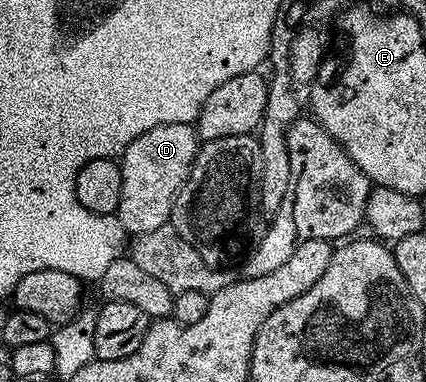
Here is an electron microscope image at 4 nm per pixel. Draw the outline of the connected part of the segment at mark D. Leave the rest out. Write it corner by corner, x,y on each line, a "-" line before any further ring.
167,123
143,131
120,154
119,164
123,175
123,195
115,216
121,220
126,234
136,235
155,231
171,221
173,200
189,177
193,160
197,157
199,138
193,125

